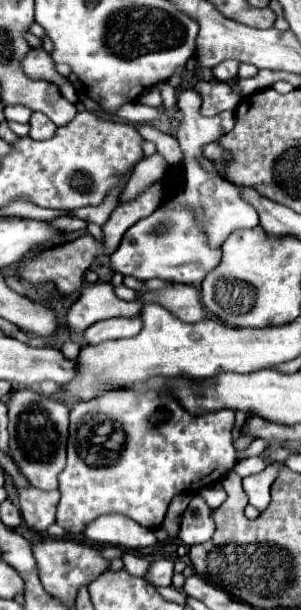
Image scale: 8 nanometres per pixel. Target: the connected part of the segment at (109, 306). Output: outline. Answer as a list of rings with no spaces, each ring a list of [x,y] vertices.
[[[92,283],[82,289],[78,301],[68,309],[68,325],[86,331],[92,323],[102,319],[140,315],[140,309],[140,303],[118,299],[110,283]]]

